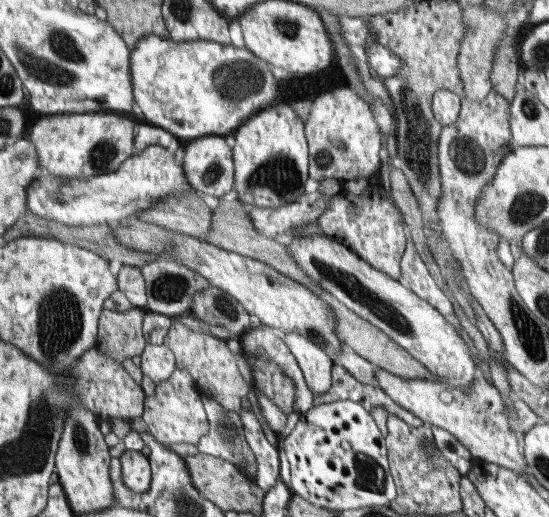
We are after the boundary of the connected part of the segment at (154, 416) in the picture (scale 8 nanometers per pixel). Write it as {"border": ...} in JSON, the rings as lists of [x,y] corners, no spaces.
{"border":[[[177,368],[170,379],[156,384],[156,393],[147,398],[142,418],[152,436],[160,443],[170,445],[186,442],[197,446],[210,428],[206,417],[207,411],[203,405],[203,396],[197,388],[194,388],[194,379],[187,368]]]}

